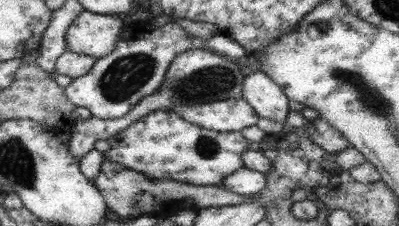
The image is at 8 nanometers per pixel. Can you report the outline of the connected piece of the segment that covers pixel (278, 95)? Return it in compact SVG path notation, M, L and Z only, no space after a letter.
M261 70L248 74L243 84L243 94L261 118L278 121L284 126L291 112L289 97L269 75Z

